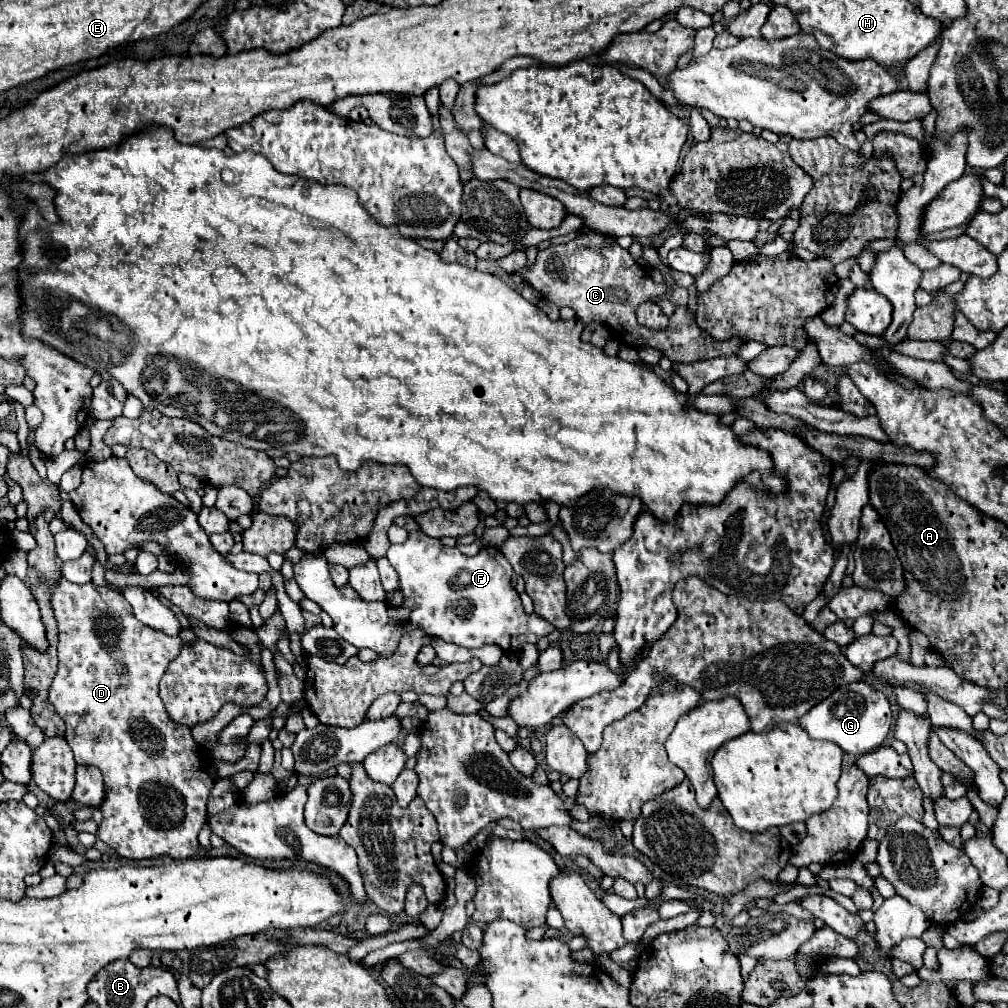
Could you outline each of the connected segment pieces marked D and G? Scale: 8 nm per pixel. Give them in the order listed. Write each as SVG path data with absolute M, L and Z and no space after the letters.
M60 577L60 581L54 585L52 593L50 593L50 605L54 611L54 617L58 621L58 673L52 681L48 699L52 701L52 705L56 707L58 715L64 719L66 723L66 741L70 745L70 749L74 751L74 759L78 765L92 765L98 767L102 771L104 777L104 801L100 805L102 811L102 823L98 825L96 837L100 841L104 841L106 845L110 845L120 857L126 859L148 859L148 857L160 857L160 855L170 855L174 859L190 859L198 853L200 845L198 845L198 833L204 827L206 819L208 819L208 811L206 811L206 803L210 797L210 791L214 787L214 777L210 775L210 759L208 759L208 749L204 749L202 745L198 745L190 733L190 727L186 725L176 725L170 717L168 711L164 709L164 701L160 699L160 691L158 691L158 683L160 677L164 675L166 667L170 661L174 661L182 649L182 639L180 637L168 637L166 633L160 633L156 629L148 629L148 625L136 621L132 607L128 605L128 601L116 593L110 591L108 587L96 587L94 583L86 583L86 585L78 585L78 583L70 583L66 577Z
M864 681L842 685L840 689L836 689L836 693L820 701L804 717L798 719L800 727L804 727L804 731L812 739L834 741L844 753L850 755L860 755L860 753L864 755L878 749L884 743L892 721L894 719L888 697Z

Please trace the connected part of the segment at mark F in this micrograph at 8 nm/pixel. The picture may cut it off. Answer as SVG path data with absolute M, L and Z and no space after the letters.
M414 531L406 543L390 545L386 557L400 577L404 601L399 606L364 601L350 585L336 587L324 555L304 555L294 565L296 583L304 595L318 603L334 619L334 631L358 649L368 647L378 655L390 655L404 633L420 628L460 647L500 645L504 653L518 655L524 643L536 643L554 631L554 625L536 613L524 613L518 591L510 581L512 567L496 547L484 547L478 555L466 557L456 547L446 547L440 539Z

